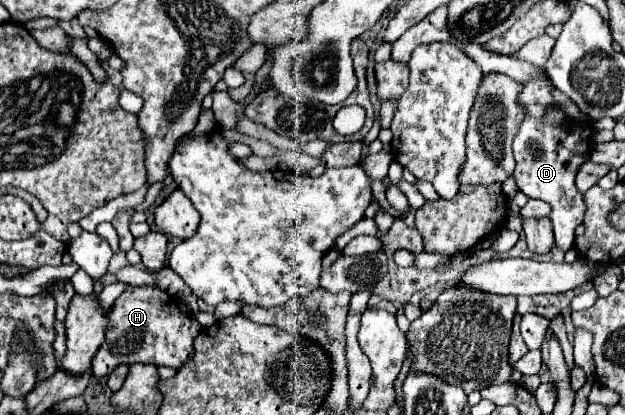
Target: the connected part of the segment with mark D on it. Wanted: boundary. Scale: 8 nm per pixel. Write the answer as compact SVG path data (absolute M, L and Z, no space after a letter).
M548 81L524 83L524 89L520 91L520 103L526 105L528 115L526 115L524 123L520 125L520 129L514 137L514 145L512 145L514 159L516 159L516 169L514 169L516 185L528 197L550 203L550 207L552 207L550 221L554 227L556 247L562 251L570 251L574 247L574 231L582 223L582 217L586 211L582 193L578 193L578 189L574 185L574 175L576 175L578 167L588 159L590 135L592 135L590 125L574 123L572 129L568 129L568 131L562 127L546 125L545 109L554 103Z

